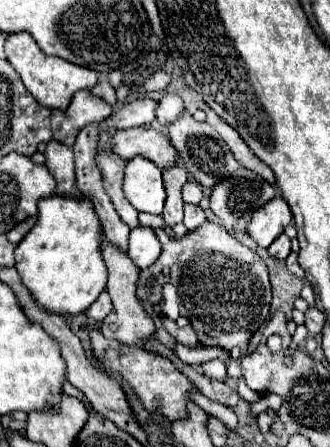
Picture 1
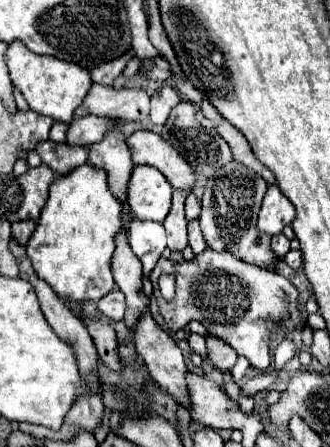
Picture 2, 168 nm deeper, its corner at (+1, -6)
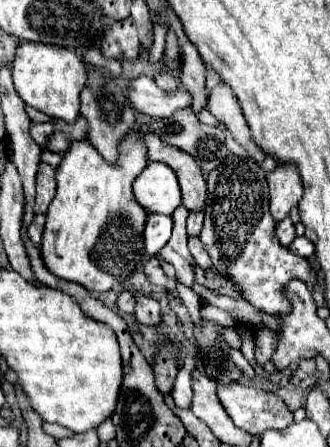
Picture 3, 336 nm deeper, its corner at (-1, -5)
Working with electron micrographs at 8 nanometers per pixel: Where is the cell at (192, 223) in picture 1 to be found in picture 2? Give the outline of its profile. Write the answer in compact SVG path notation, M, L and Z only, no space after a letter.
M191 221L189 223L189 247L193 249L195 255L203 253L205 251L205 243L203 243L203 235L201 235L201 227L199 227L199 221Z

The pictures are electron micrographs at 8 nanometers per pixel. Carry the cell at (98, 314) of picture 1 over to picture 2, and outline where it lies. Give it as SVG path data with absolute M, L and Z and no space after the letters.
M113 289L103 299L97 301L97 307L105 317L109 317L113 321L121 321L123 313L125 313L125 295L119 289Z

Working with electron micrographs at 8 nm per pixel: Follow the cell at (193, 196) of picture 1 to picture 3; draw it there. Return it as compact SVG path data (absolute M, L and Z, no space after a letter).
M191 212L187 216L187 234L189 236L197 236L201 232L201 226L203 226L203 212Z

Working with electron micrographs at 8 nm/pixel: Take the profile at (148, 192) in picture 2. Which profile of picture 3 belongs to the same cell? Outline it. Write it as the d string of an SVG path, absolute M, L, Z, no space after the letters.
M149 162L147 168L133 182L137 202L149 214L173 214L181 204L181 192L177 186L175 172L161 162Z

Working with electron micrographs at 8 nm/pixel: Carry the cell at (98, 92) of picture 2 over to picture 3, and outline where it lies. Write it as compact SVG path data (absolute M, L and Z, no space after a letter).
M139 76L131 80L127 86L127 96L137 112L153 118L167 118L175 110L191 106L191 94L187 90L179 88L173 94L163 92L155 84L155 80L147 76Z

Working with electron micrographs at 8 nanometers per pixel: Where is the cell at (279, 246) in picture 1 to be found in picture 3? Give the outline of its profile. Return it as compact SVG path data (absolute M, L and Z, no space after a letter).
M289 216L277 224L277 238L283 246L289 246L295 240L295 226Z

